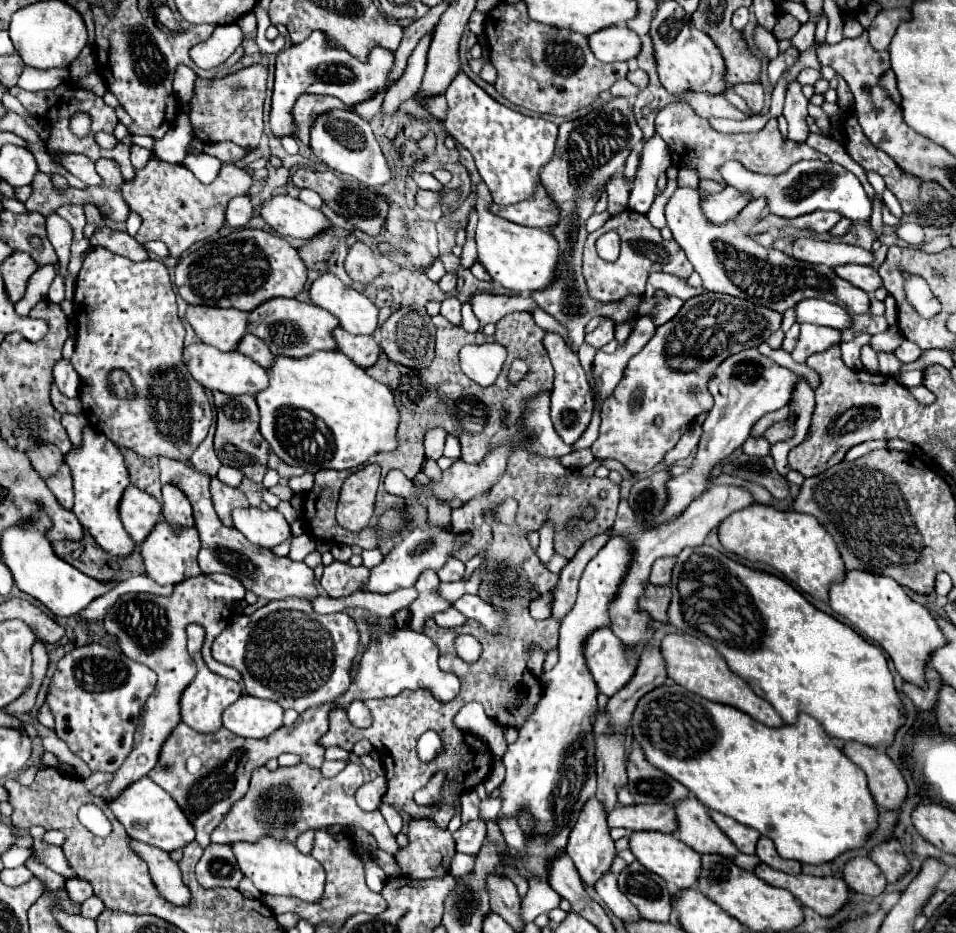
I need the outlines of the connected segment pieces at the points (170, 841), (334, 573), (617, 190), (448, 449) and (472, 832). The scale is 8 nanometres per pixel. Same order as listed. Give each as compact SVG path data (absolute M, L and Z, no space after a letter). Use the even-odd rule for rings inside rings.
M150 778L138 780L128 790L124 790L116 800L108 802L108 806L118 818L118 822L126 828L130 838L152 844L164 852L182 850L186 844L194 840L194 826L188 822L176 800Z
M330 564L324 568L320 586L326 590L328 596L340 598L358 592L366 578L368 578L368 568L364 566L354 568L350 564Z
M614 176L608 186L606 186L606 194L608 194L608 208L606 212L610 216L616 216L624 210L628 210L628 196L630 196L630 188L628 184L624 184L624 180L620 176Z
M448 434L448 436L446 436L444 456L446 456L446 458L452 458L452 460L458 460L458 458L460 458L460 444L458 444L456 436L452 436L452 434Z
M472 820L468 824L462 824L454 832L454 842L456 842L456 852L464 854L476 854L486 838L486 824L482 820Z

